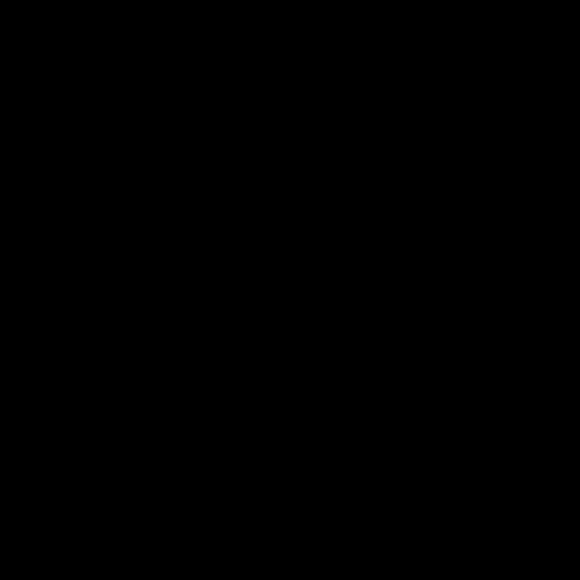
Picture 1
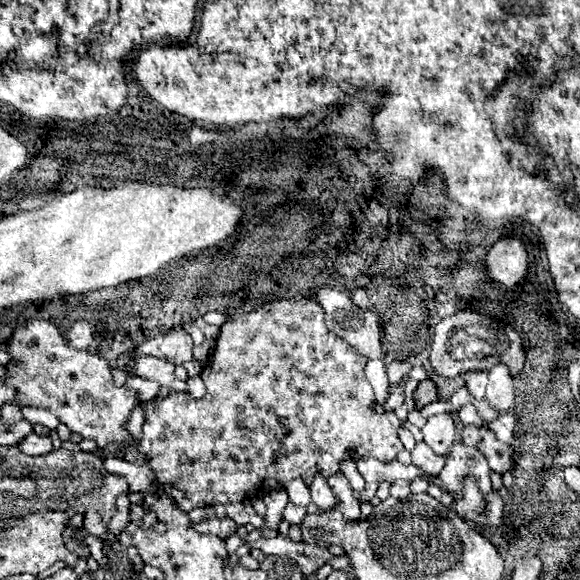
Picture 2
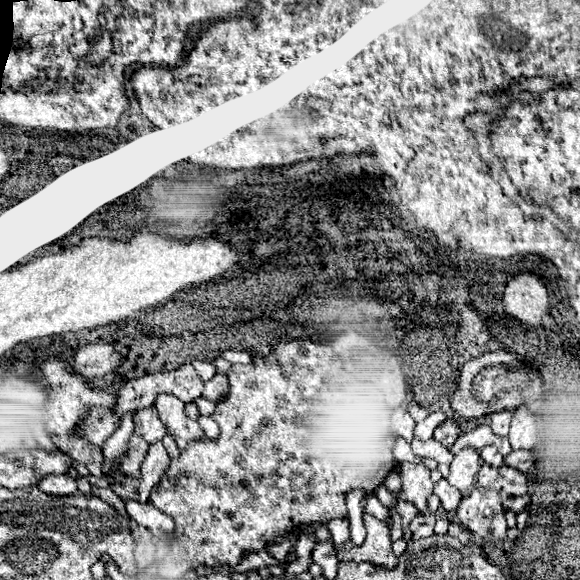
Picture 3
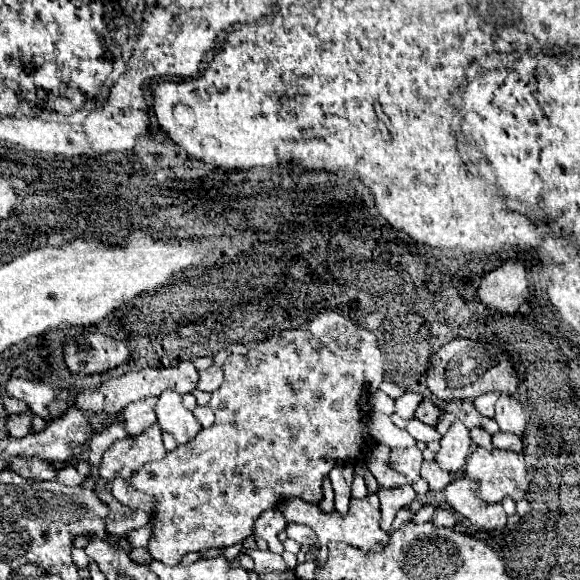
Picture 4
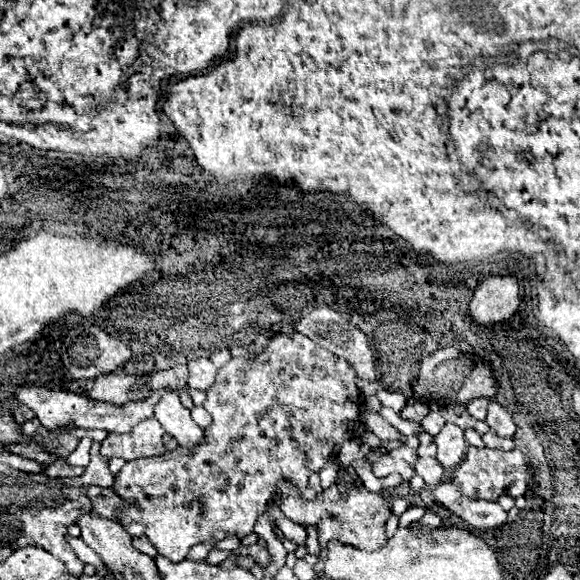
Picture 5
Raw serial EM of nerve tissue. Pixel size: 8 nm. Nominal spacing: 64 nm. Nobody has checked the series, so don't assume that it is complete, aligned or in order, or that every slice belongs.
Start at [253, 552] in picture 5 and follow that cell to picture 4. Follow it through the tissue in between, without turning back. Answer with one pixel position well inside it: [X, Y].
[266, 562]

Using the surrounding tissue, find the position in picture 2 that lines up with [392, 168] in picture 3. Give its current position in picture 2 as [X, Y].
[371, 141]

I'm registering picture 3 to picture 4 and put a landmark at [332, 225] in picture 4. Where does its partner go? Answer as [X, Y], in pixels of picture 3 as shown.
[354, 232]

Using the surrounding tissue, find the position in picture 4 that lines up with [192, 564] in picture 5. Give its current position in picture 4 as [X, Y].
[190, 568]

